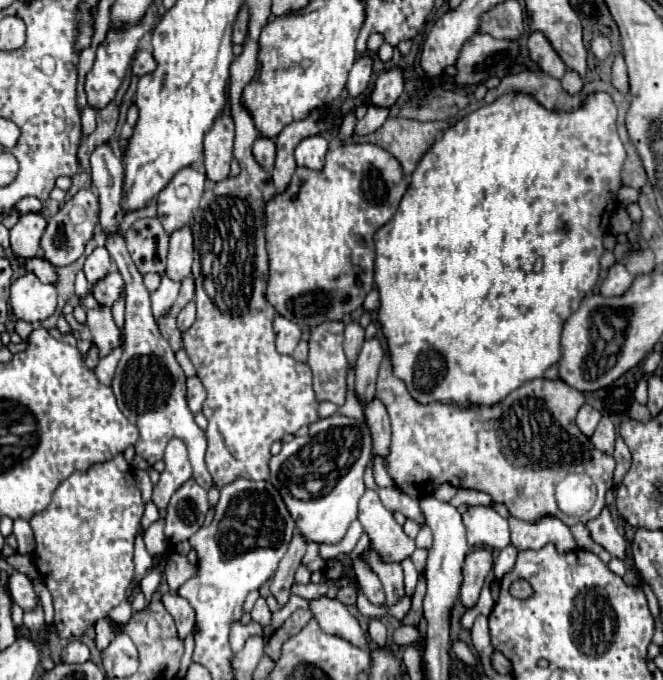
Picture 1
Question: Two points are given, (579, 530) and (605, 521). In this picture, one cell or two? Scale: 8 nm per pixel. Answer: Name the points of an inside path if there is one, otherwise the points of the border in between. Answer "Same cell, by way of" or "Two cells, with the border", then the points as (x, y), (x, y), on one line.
Two cells, with the border (585, 523), (586, 528), (588, 529), (590, 536), (592, 537), (592, 540), (600, 544), (600, 546), (603, 546), (613, 557)

